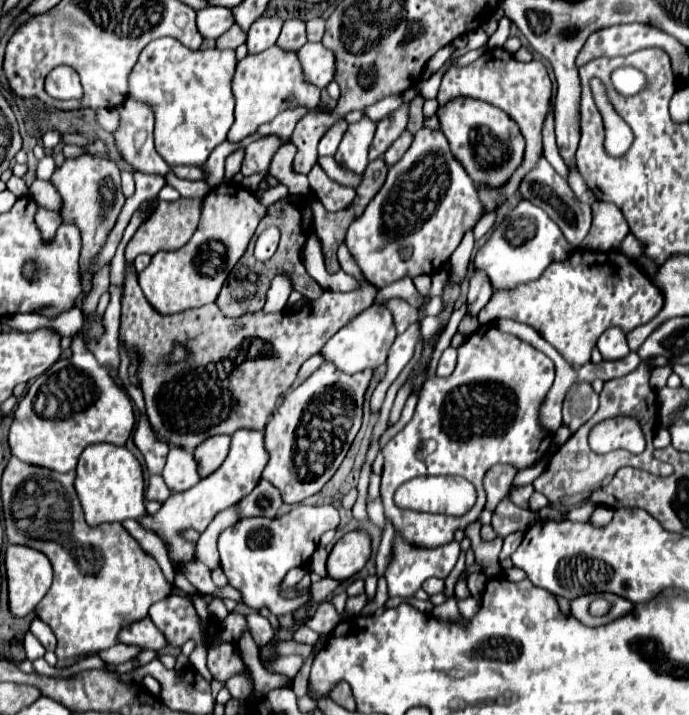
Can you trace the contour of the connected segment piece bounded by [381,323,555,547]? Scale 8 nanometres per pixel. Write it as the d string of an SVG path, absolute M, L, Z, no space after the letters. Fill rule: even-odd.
M495 323L481 325L457 347L457 351L459 351L459 359L457 359L455 371L449 377L431 377L431 381L425 383L425 389L421 389L419 393L419 403L417 403L413 419L383 447L385 467L383 467L383 479L381 479L381 497L385 505L385 515L393 521L395 529L403 533L403 537L407 537L413 545L421 545L421 547L439 547L449 543L453 539L455 529L459 527L465 529L469 523L473 523L479 517L479 513L485 507L483 475L487 473L489 467L497 463L511 463L517 469L525 469L537 463L551 445L551 433L539 425L539 405L545 399L555 379L553 361L547 359L541 351L537 351L529 343L513 335L501 333ZM425 439L435 439L437 449L427 457L419 457L417 447ZM419 475L465 477L477 487L477 505L463 517L447 517L439 513L411 513L409 509L399 509L393 501L397 487Z

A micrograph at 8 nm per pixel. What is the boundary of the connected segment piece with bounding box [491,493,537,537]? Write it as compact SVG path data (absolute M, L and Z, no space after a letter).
M509 493L501 499L501 503L493 511L493 529L497 531L499 537L507 537L509 533L529 529L537 521L537 515L531 511L525 511L517 507L511 499Z

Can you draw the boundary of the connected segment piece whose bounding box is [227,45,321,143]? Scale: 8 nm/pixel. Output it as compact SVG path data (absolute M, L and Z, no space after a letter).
M277 45L269 47L263 53L247 55L237 63L237 71L233 77L233 93L237 99L235 123L227 135L227 139L233 143L253 135L259 125L269 123L287 109L297 109L297 107L315 109L321 99L321 89L317 85L311 85L303 77L303 67L299 65L297 51L279 49Z

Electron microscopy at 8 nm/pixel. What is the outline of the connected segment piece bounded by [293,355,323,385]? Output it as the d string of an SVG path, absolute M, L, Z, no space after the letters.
M313 355L313 357L311 357L311 359L309 359L309 361L307 361L307 363L305 363L301 369L299 369L297 379L295 379L295 383L293 383L293 385L303 383L303 381L305 381L305 379L307 379L307 377L309 377L309 375L311 375L311 373L313 373L313 371L319 367L319 365L321 365L321 361L323 361L323 359L321 359L319 355Z

